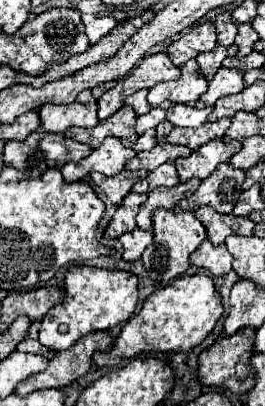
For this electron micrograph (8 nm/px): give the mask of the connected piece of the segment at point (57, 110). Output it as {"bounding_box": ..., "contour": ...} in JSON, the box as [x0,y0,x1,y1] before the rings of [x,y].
{"bounding_box":[39,90,99,134],"contour":[[[83,90],[77,96],[77,100],[67,106],[43,104],[39,108],[39,120],[41,120],[41,130],[57,134],[63,134],[71,126],[93,128],[95,124],[99,124],[97,100],[93,98],[91,90]]]}

